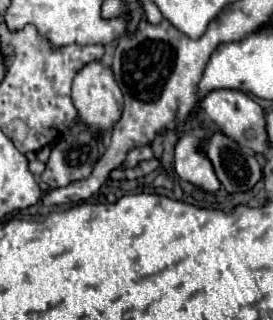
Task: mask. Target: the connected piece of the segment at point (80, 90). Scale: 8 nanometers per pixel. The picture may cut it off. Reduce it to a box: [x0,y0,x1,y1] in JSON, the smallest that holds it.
[72,62,122,136]

